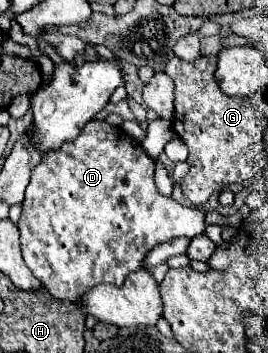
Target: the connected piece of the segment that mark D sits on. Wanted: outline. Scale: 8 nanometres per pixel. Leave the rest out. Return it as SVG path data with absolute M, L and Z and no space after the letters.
M92 119L82 127L82 133L74 141L50 151L32 171L18 221L20 249L24 263L54 297L78 301L82 293L100 283L122 285L128 273L142 267L146 253L156 245L174 237L192 239L204 233L206 213L198 207L178 205L172 197L160 195L154 183L154 169L154 161L124 129L102 119Z

